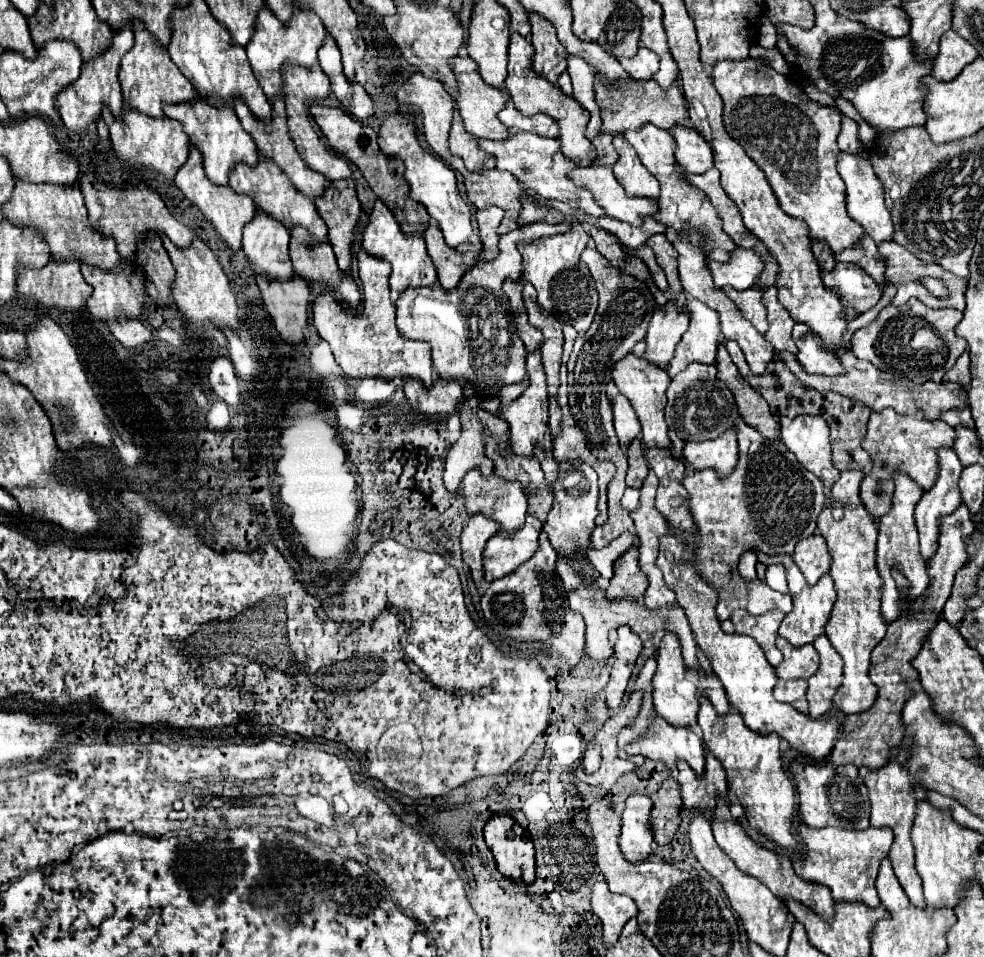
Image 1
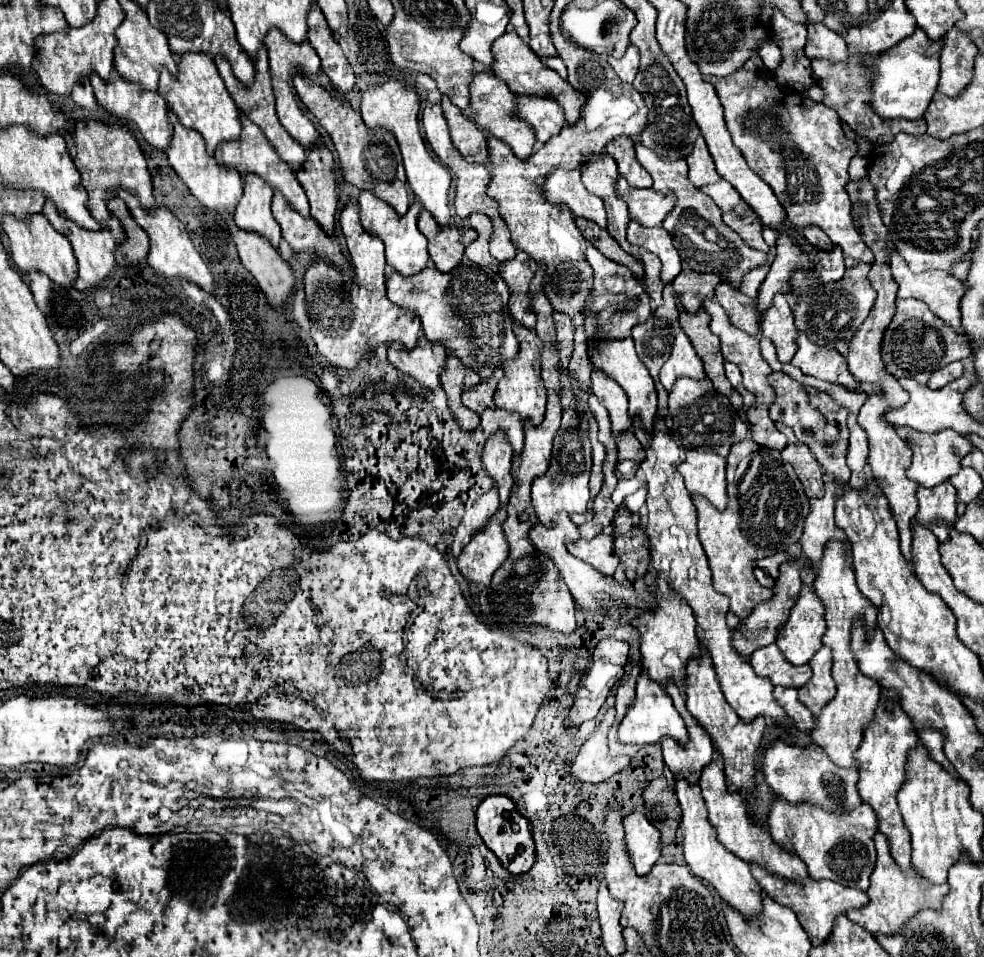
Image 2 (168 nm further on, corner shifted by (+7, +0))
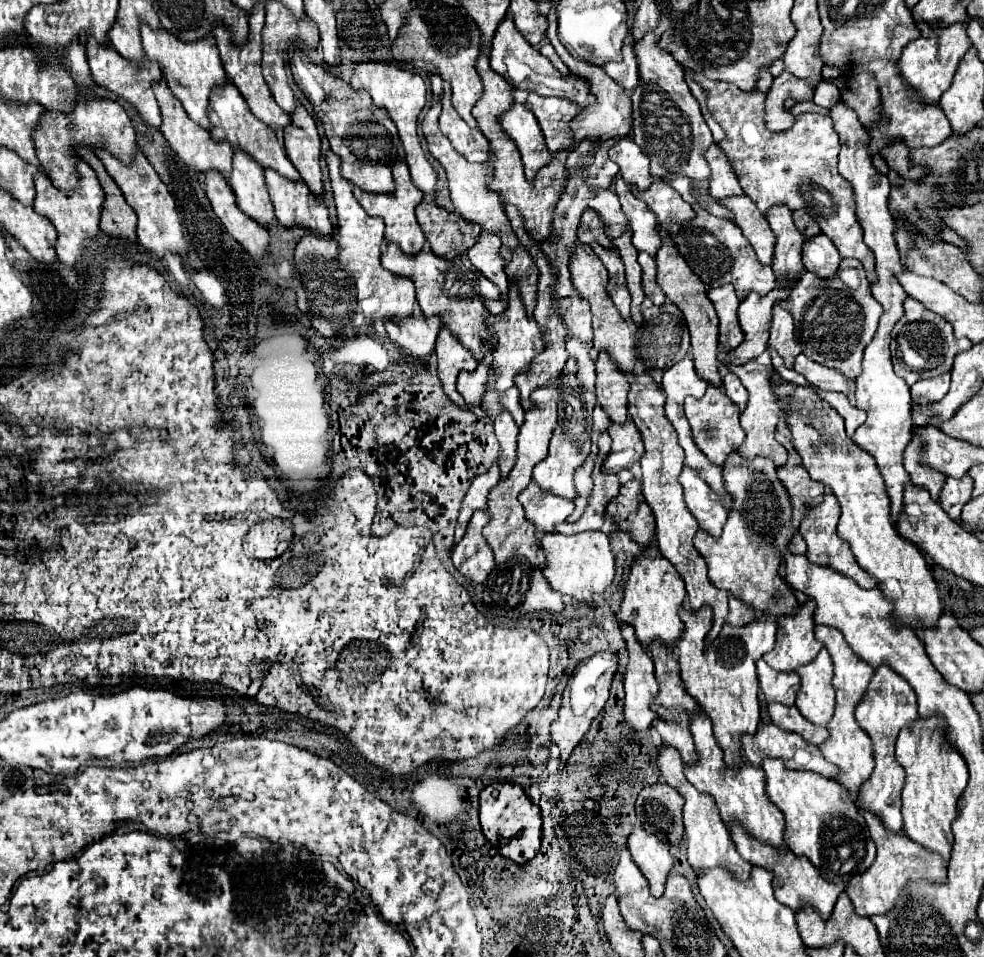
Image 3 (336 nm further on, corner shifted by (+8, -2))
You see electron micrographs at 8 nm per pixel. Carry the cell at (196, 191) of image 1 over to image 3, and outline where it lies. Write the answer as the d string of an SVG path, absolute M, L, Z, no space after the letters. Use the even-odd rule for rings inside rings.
M161 76L161 80L157 80L153 84L153 92L155 92L155 98L159 102L159 108L161 108L161 132L163 136L167 138L167 142L171 144L171 148L177 152L177 156L189 166L189 168L195 168L199 172L205 172L209 168L217 168L219 172L223 172L223 176L229 176L231 174L231 156L233 156L233 150L229 146L229 142L215 142L209 134L209 130L203 130L199 124L191 122L191 118L187 116L185 108L181 106L181 102L171 94L171 90L167 88L167 80L165 76Z

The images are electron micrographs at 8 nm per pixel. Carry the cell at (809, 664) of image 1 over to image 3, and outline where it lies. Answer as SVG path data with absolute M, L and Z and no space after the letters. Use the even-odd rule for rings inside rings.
M757 662L757 678L765 700L779 702L783 706L793 706L799 690L799 676L795 672L775 672L767 662Z

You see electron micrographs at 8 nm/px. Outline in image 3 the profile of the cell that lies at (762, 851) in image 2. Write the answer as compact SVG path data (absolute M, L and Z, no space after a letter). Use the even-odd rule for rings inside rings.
M695 712L691 714L691 726L689 726L693 740L695 740L695 750L699 754L699 762L693 766L685 764L685 776L691 784L697 786L697 790L707 792L715 798L719 810L721 810L721 818L727 826L731 826L731 820L735 818L751 836L783 848L783 830L785 830L785 822L783 822L783 814L779 808L775 808L775 804L771 804L771 800L765 794L765 772L761 766L753 766L749 762L741 762L739 768L731 768L725 766L723 762L723 752L713 736L711 730L711 720L703 714L703 712Z

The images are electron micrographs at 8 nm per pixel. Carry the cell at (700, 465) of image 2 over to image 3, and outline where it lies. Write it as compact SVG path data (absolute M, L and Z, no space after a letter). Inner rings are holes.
M683 468L679 482L683 486L683 496L689 512L697 518L699 528L711 534L713 538L721 536L723 524L727 522L727 510L721 504L721 498L695 474L691 468Z

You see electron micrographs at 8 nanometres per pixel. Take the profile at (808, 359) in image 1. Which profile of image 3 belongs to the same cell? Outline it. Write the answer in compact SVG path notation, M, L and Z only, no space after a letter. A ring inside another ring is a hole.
M799 354L795 358L795 368L797 374L805 376L809 384L829 390L829 392L841 392L849 398L851 404L855 404L855 382L847 382L843 374L835 374L835 370L827 370L827 366L821 366L813 360L809 360L805 354Z

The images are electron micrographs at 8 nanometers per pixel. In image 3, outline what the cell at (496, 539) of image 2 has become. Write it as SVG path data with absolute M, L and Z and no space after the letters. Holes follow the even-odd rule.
M477 510L467 526L465 536L455 544L451 552L451 560L455 568L473 582L485 582L489 572L495 566L491 548L487 546L487 542L483 542L483 536L481 536L481 530L487 518L489 516L485 510Z

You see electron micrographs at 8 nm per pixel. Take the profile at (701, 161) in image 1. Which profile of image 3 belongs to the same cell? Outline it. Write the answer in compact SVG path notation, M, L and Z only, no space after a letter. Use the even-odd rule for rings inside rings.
M713 144L709 148L709 152L705 154L709 166L711 166L711 180L709 180L709 194L713 198L727 198L727 196L741 196L743 190L737 182L737 176L727 160L727 156L723 154L723 150Z

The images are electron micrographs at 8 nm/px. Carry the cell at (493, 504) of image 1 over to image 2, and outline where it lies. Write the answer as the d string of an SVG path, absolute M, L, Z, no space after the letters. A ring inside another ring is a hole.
M496 434L496 440L488 440L482 454L482 468L486 474L494 480L498 492L500 492L500 506L508 504L510 490L514 486L512 474L510 474L510 462L512 462L512 448L508 448L508 440Z

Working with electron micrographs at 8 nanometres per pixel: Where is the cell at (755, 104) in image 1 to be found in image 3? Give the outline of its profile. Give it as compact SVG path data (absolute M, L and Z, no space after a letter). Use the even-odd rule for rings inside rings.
M693 72L691 76L707 92L707 108L715 122L725 130L725 140L719 148L727 154L727 158L731 158L743 192L757 204L757 208L763 214L775 204L785 204L789 210L807 208L807 214L815 218L823 234L827 234L837 246L841 258L857 258L867 272L867 280L875 282L875 258L863 242L863 228L855 216L855 196L851 184L837 172L841 144L831 118L821 114L801 114L795 118L791 130L769 134L763 120L763 92L743 92L735 84L709 80L701 72Z

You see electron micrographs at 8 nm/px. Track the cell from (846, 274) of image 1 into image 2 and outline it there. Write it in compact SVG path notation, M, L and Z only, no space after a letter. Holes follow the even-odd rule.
M832 248L832 252L816 252L816 256L812 256L812 264L816 264L816 276L820 276L822 284L830 284L830 282L838 282L844 278L846 274L846 266L844 266L844 256L840 252L840 248Z

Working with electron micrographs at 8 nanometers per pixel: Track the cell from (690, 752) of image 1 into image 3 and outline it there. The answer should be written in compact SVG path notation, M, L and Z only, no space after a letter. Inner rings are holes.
M621 620L619 626L629 652L625 668L625 720L633 730L647 730L657 718L657 714L649 708L659 690L655 682L655 668L647 648L635 638L633 628Z

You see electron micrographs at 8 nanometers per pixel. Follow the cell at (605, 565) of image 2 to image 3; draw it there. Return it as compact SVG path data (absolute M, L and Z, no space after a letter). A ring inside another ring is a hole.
M601 530L581 532L581 534L573 534L573 536L543 534L539 544L545 550L545 558L547 558L543 576L547 578L549 586L553 590L557 590L559 594L571 596L573 600L577 600L585 606L595 606L593 594L603 592L615 576L615 556L609 546L609 536Z

